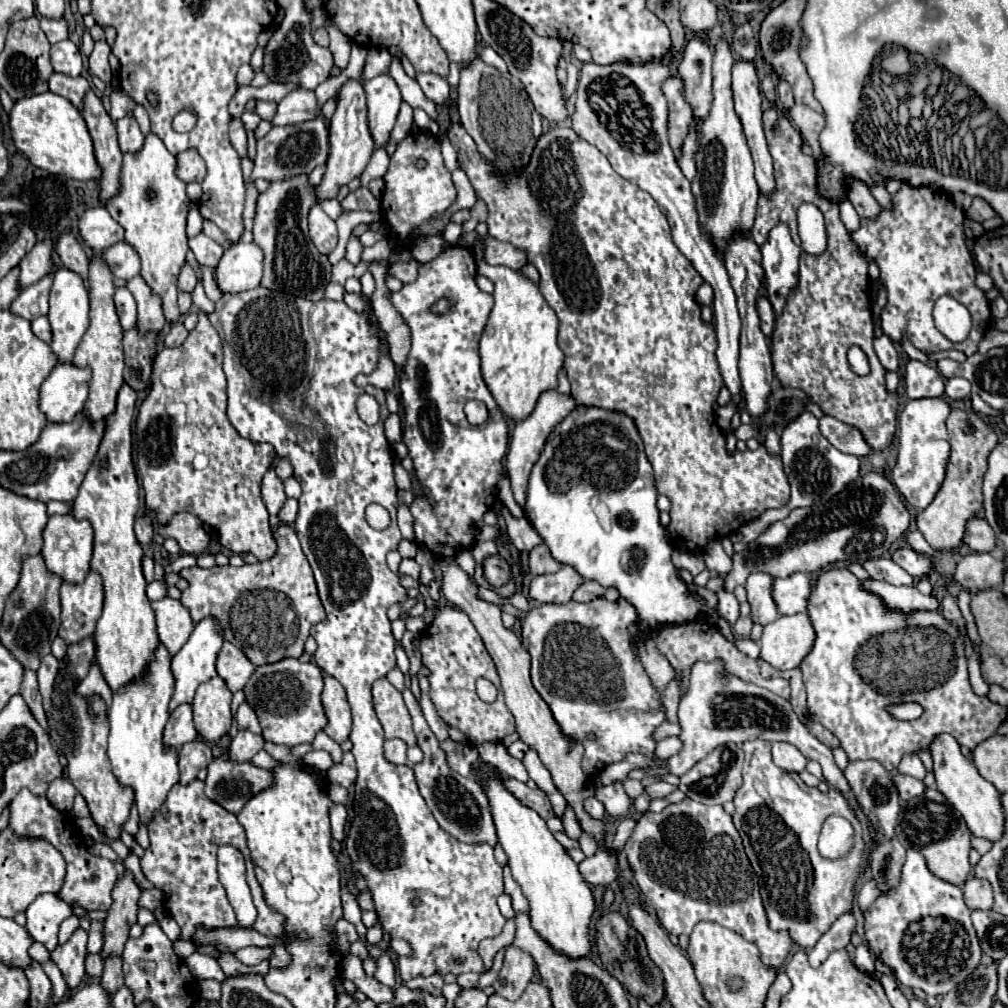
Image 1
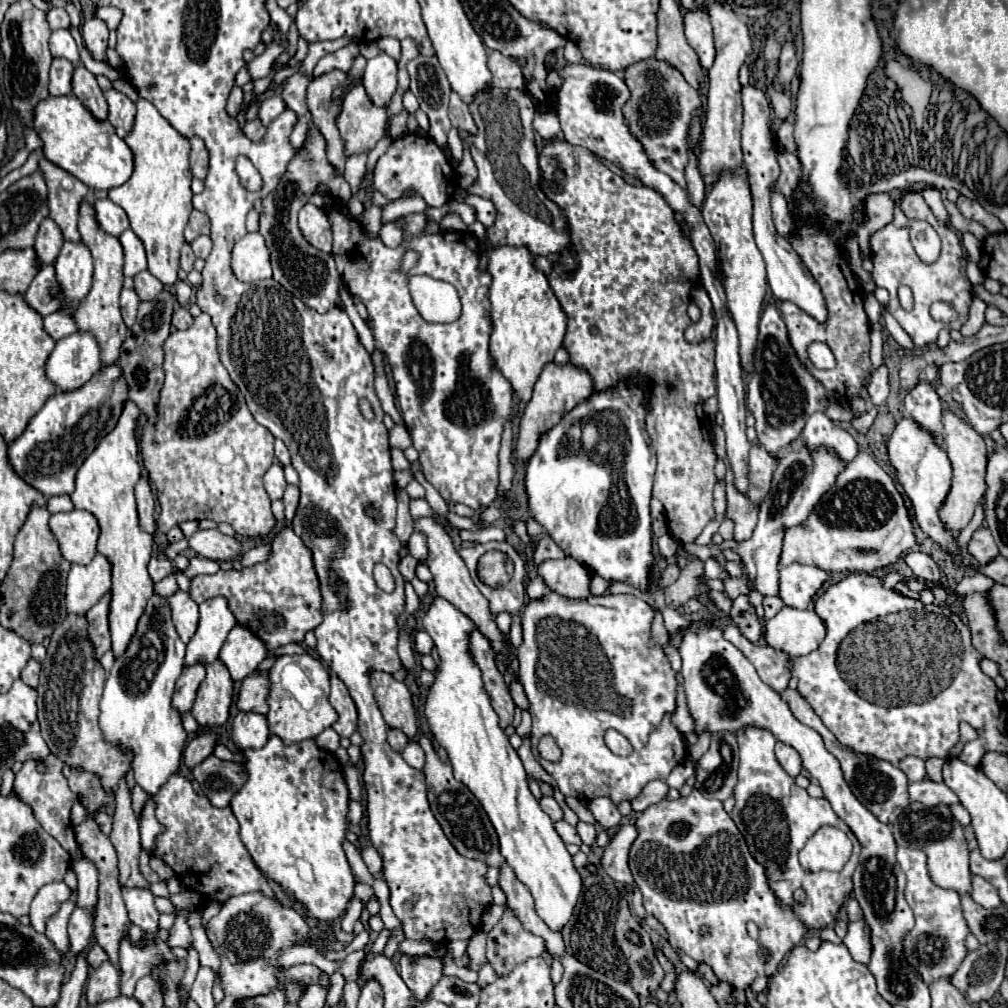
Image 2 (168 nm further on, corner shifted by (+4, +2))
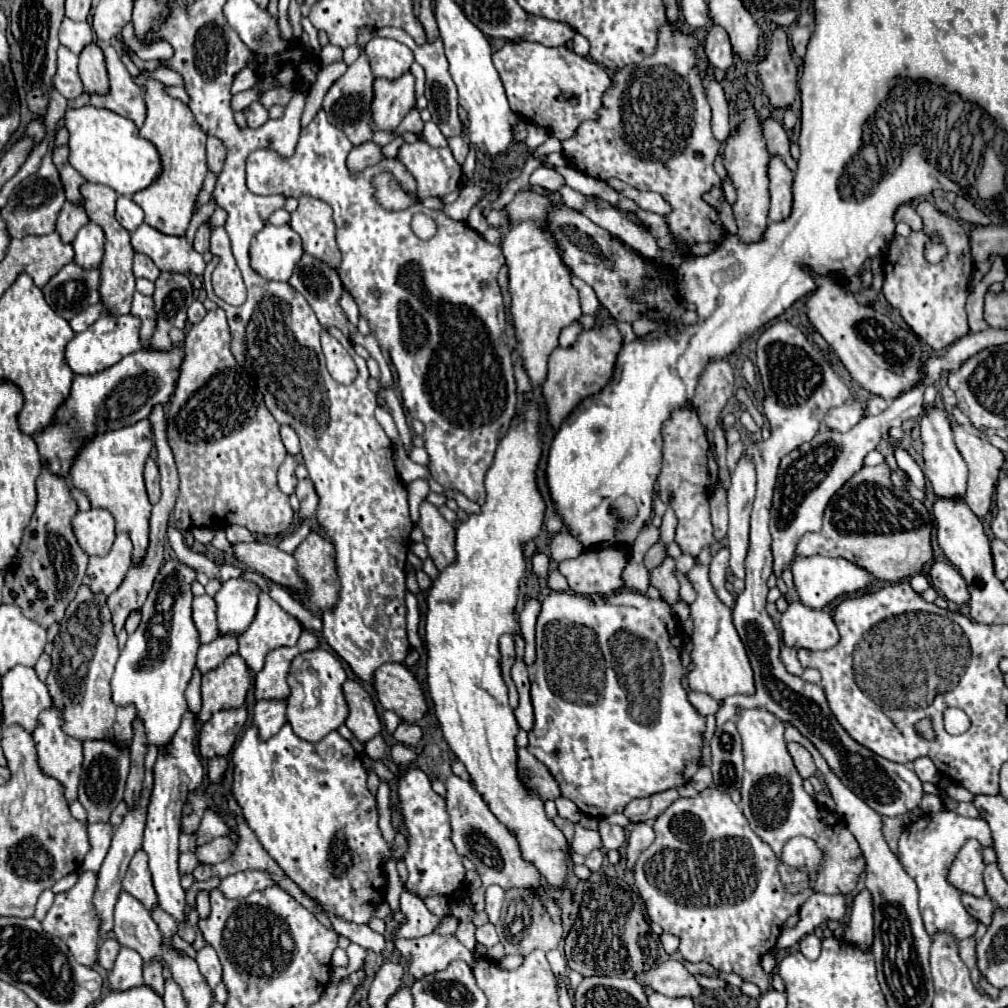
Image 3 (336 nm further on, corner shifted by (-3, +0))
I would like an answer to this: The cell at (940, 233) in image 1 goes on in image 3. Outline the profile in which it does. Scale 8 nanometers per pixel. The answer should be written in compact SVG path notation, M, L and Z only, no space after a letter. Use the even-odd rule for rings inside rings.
M919 201L915 209L923 219L923 229L913 231L909 237L895 235L893 243L889 243L885 257L887 279L883 283L883 295L889 305L899 311L911 331L921 337L931 349L939 351L969 333L965 303L971 289L969 279L973 273L973 257L969 249L969 237L955 219L941 213L929 201ZM929 233L937 233L947 245L947 257L943 265L929 265L923 257L923 247L929 239Z

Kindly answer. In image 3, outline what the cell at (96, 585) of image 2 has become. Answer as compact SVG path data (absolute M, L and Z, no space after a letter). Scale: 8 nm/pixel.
M119 533L111 551L105 557L91 557L83 585L93 587L93 591L101 591L103 595L111 595L123 581L127 569L131 567L131 541L125 533Z

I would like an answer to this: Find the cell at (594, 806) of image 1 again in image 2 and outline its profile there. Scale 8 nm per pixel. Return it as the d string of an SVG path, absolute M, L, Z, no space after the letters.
M578 823L578 835L582 837L582 843L584 845L594 845L594 841L596 841L596 829L594 829L594 825L588 825L588 823Z

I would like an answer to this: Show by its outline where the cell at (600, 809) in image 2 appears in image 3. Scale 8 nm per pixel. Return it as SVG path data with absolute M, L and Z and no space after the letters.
M605 817L599 819L599 833L601 833L601 839L603 839L603 847L605 851L609 849L619 849L625 841L625 831L623 827L619 825L611 825Z

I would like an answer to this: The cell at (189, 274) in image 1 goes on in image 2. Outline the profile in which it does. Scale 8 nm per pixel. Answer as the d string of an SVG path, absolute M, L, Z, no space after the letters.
M184 243L184 247L182 247L182 255L180 255L180 267L182 267L186 273L194 267L194 259L196 259L196 255L194 255L190 243Z

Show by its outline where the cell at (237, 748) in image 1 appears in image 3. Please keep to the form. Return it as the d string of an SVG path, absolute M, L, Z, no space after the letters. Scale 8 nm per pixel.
M257 701L253 709L253 725L259 729L259 739L273 737L285 725L285 701Z

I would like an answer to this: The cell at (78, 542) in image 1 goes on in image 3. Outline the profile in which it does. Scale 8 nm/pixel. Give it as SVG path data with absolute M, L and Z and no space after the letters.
M89 509L73 517L73 533L89 557L107 555L115 539L115 521L107 509Z

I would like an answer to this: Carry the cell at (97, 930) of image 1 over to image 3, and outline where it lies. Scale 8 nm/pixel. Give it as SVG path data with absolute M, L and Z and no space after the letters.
M95 823L95 825L89 825L87 827L89 831L89 843L91 843L91 849L83 861L83 869L87 871L93 871L97 873L101 869L101 863L109 851L109 845L111 845L111 831L113 827L107 823Z

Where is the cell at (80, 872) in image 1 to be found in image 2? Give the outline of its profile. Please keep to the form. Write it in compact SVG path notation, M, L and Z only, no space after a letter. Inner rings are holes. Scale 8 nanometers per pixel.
M50 753L48 757L44 759L26 759L22 763L22 769L16 773L16 781L14 781L14 793L26 801L32 811L34 811L34 817L38 819L38 823L44 827L44 831L48 831L66 851L70 851L72 855L72 861L78 861L82 855L78 853L76 849L76 839L74 839L74 829L72 829L72 823L70 823L70 809L72 805L78 801L76 795L70 791L68 787L68 781L66 777L62 775L62 767L64 767L64 761L58 759L58 755ZM42 763L46 767L46 773L38 771L36 765Z

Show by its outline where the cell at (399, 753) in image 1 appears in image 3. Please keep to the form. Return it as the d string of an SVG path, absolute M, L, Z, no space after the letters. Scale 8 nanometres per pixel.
M399 723L399 727L393 733L395 741L405 745L405 747L415 747L421 739L421 729L419 725L407 725L407 723Z

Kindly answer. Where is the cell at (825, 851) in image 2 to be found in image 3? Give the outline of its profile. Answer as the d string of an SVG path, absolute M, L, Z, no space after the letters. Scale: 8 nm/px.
M711 787L693 799L677 799L655 819L653 829L657 835L655 841L635 863L635 883L645 901L649 919L661 925L665 933L681 939L679 951L687 961L707 961L717 971L737 973L743 981L755 983L761 993L767 993L771 979L761 967L761 957L775 947L781 925L787 917L797 913L813 895L813 887L799 893L787 893L779 875L779 863L787 863L789 867L803 869L807 873L817 873L823 865L825 853L811 839L797 837L797 841L787 843L787 855L779 859L771 847L751 831L747 819L731 797Z

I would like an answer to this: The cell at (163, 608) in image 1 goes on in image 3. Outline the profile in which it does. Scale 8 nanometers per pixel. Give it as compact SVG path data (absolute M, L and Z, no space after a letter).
M209 595L193 599L193 623L199 631L201 643L211 643L217 639L217 619L215 619L215 601Z

